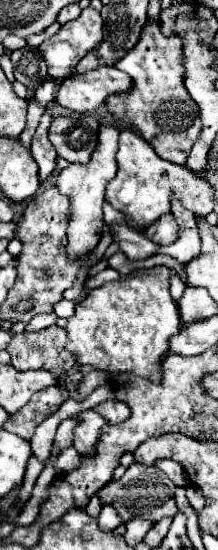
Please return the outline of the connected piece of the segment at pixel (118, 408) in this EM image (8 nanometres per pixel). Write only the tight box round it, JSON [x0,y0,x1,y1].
[94,400,130,424]

